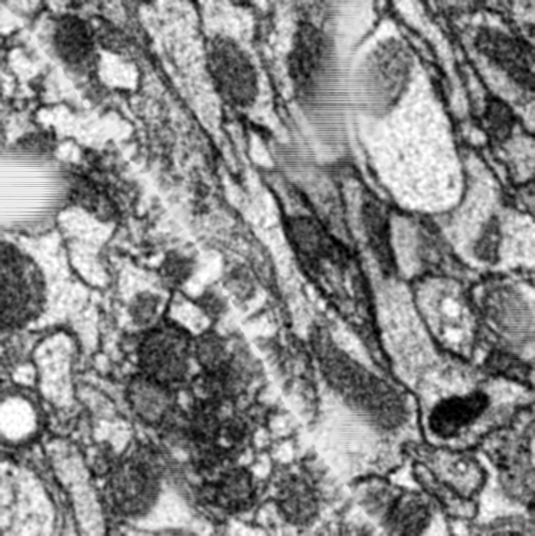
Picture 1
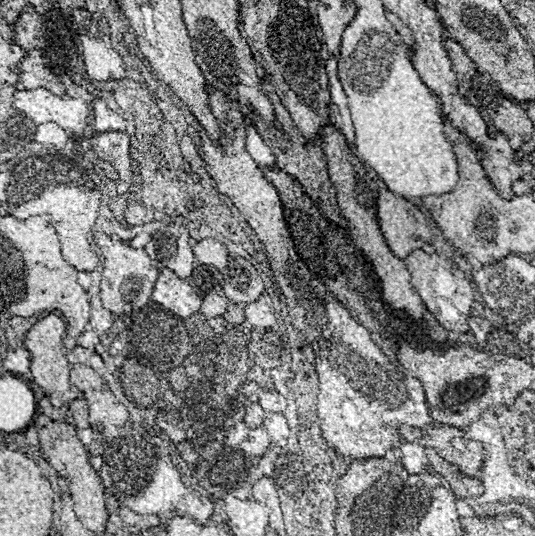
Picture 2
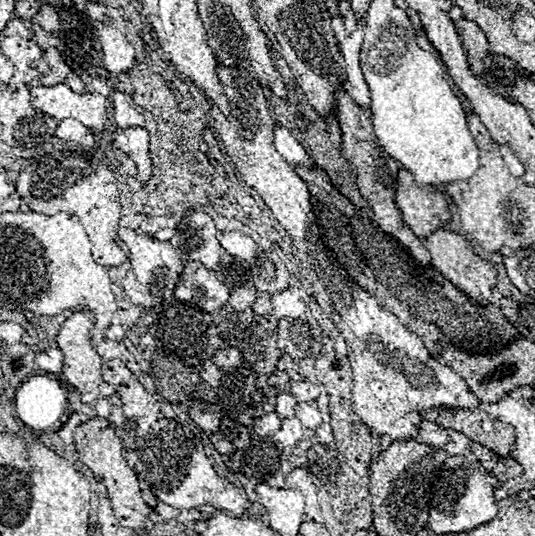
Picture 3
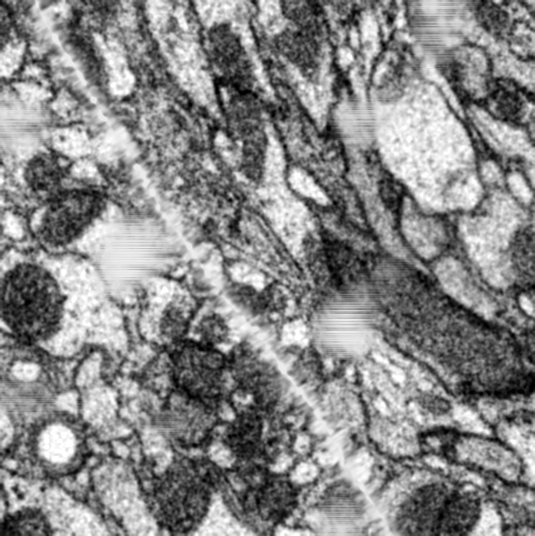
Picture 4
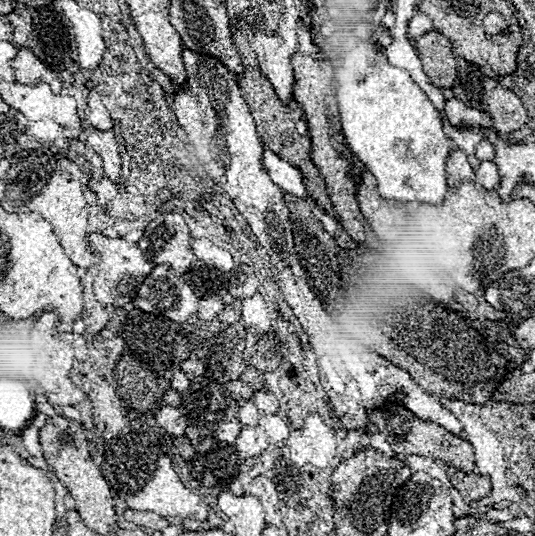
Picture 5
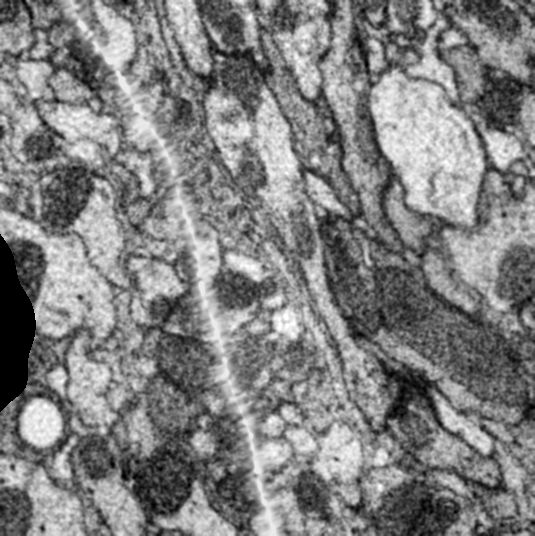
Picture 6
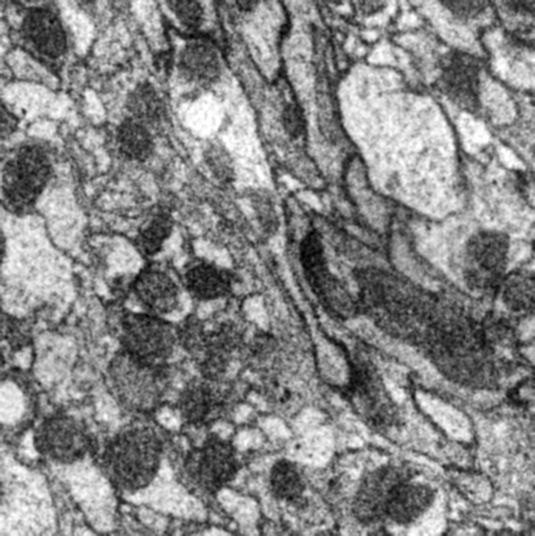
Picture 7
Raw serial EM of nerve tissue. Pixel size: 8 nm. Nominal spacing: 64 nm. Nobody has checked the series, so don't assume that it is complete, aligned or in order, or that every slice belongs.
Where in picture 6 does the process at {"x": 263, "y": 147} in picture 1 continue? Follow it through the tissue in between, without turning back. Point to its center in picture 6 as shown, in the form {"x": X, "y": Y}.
{"x": 321, "y": 192}

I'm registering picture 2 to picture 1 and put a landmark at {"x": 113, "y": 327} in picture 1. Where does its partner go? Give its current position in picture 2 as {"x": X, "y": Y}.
{"x": 103, "y": 309}

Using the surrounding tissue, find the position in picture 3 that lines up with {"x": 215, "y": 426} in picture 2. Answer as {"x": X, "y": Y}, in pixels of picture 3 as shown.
{"x": 248, "y": 417}

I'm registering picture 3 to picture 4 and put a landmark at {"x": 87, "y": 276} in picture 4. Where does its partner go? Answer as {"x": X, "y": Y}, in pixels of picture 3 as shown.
{"x": 71, "y": 235}

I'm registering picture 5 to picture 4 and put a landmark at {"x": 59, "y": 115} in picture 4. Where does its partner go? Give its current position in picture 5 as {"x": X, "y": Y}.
{"x": 24, "y": 75}

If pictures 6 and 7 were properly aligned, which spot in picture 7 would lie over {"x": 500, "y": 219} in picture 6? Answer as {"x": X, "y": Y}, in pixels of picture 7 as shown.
{"x": 468, "y": 202}

